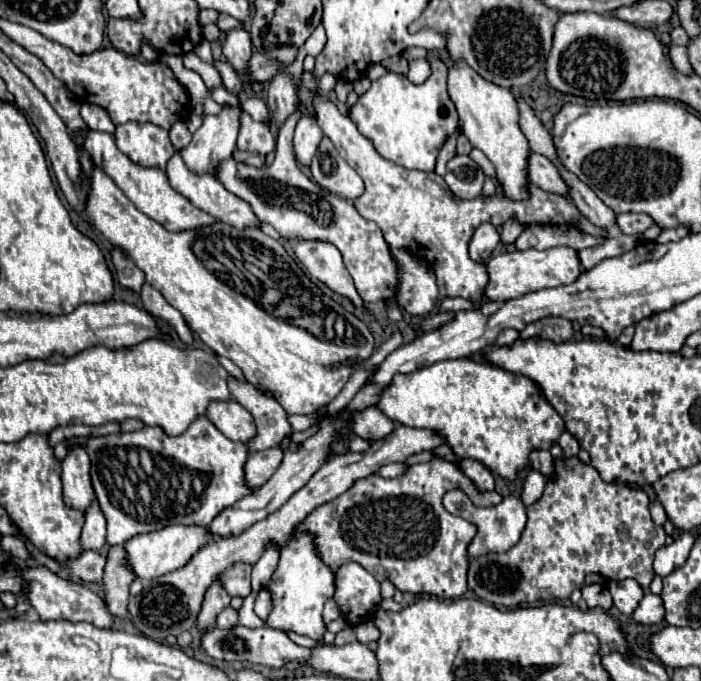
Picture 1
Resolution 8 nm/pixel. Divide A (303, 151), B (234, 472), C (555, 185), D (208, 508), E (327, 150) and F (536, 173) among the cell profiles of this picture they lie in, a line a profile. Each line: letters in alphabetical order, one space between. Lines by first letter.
A
B D
C F
E

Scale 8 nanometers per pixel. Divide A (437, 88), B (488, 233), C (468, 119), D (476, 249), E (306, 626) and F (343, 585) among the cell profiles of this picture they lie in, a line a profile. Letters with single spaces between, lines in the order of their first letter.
A
B D
C
E
F

